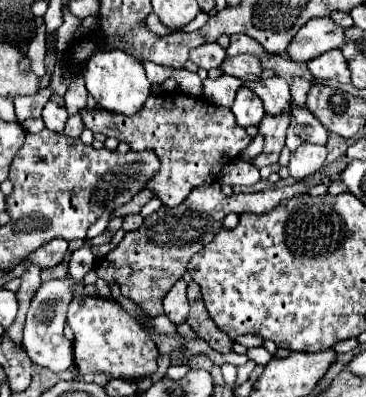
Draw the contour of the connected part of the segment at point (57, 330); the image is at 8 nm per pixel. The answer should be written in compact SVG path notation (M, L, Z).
M83 245L81 249L77 249L71 255L69 261L69 271L65 279L51 279L41 283L41 287L35 291L33 299L31 299L31 307L27 311L27 321L25 321L25 331L23 331L23 349L27 351L29 359L49 371L67 371L69 365L73 363L73 343L63 335L63 327L65 327L65 319L67 319L67 307L73 299L73 287L79 285L85 277L85 273L89 273L93 269L95 257L91 253L89 245Z

